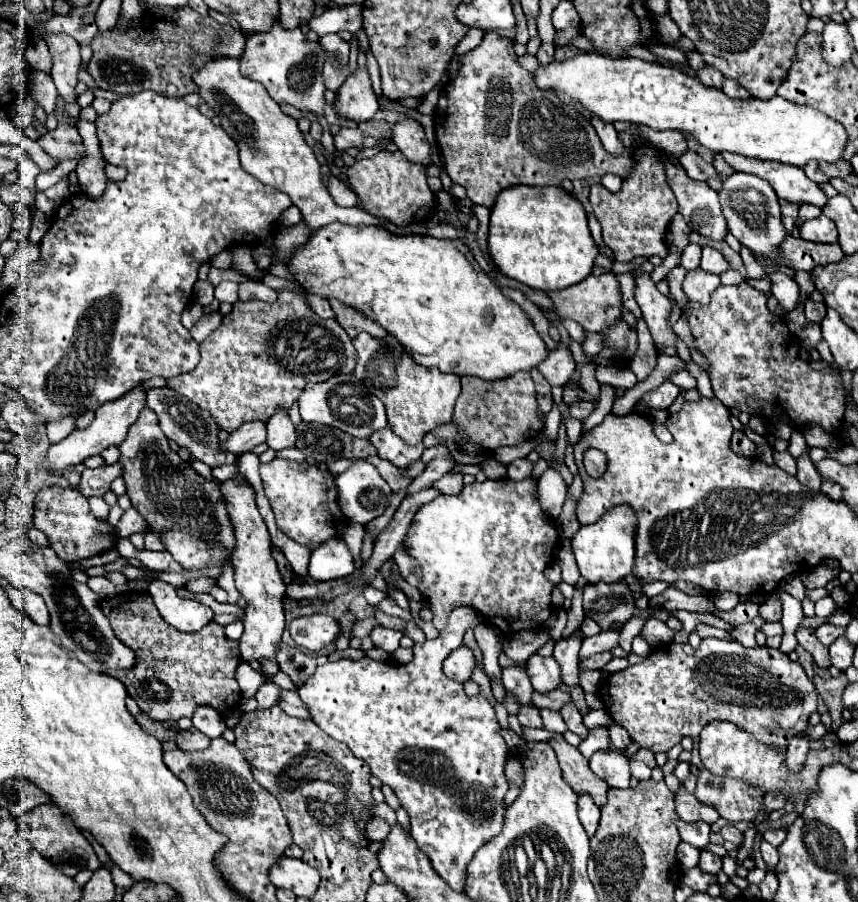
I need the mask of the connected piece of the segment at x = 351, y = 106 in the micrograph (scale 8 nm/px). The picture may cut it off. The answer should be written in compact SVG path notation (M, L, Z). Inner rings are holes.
M357 69L353 77L349 77L343 87L337 93L335 105L333 105L335 115L351 119L355 123L363 123L373 119L373 115L379 111L377 97L371 87L371 79L367 71Z

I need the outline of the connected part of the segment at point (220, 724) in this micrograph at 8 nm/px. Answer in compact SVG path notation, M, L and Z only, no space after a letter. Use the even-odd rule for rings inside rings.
M197 707L195 715L193 715L193 727L197 727L203 735L207 735L209 739L217 739L223 735L223 731L227 729L223 717L219 715L219 711L215 711L213 707Z

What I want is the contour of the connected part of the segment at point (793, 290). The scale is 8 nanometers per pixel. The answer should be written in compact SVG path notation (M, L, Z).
M781 271L771 273L769 279L771 279L771 293L777 297L783 311L785 313L793 311L795 305L799 303L799 287L797 287L797 283L791 277L787 277L785 273L781 273Z

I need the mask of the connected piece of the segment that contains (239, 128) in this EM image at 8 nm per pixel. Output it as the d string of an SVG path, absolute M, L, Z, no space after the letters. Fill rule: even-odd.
M211 59L199 73L195 73L193 79L199 85L199 95L221 119L225 133L239 145L243 169L265 185L287 193L293 205L301 209L303 221L307 221L313 231L333 221L347 225L385 225L384 219L375 219L373 215L355 207L343 209L333 201L327 187L321 183L321 165L317 163L313 149L303 141L297 121L279 109L261 83L239 73L237 59Z

